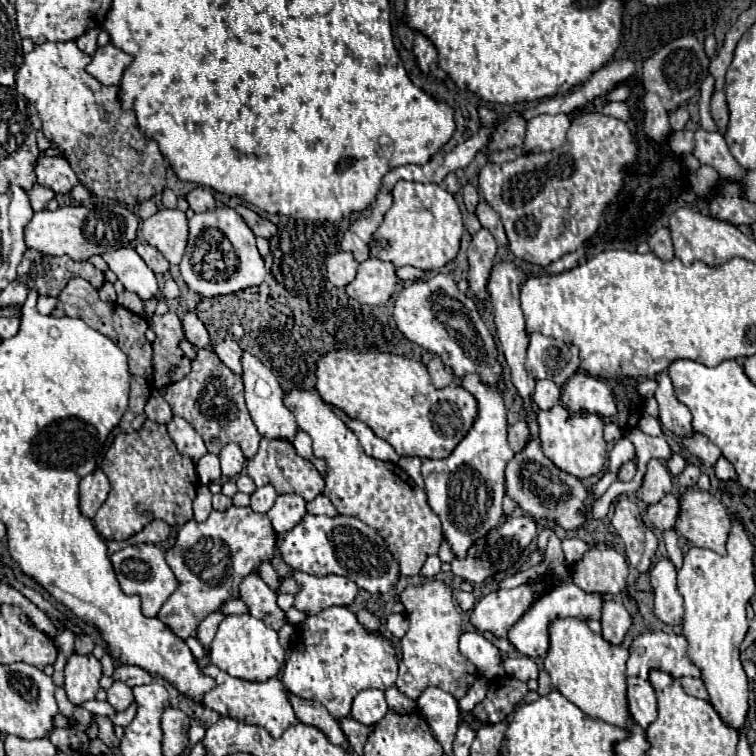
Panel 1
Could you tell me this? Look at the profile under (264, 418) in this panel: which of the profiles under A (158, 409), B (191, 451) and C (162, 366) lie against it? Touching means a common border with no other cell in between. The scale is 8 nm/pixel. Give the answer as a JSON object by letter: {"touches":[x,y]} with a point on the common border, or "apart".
{"A":"apart","B":"apart","C":"apart"}

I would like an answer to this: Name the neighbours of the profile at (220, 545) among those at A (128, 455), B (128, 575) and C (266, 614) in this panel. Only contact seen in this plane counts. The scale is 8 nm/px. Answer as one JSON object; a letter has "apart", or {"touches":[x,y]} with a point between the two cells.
{"A":{"touches":[185,523]},"B":{"touches":[175,578]},"C":{"touches":[243,579]}}

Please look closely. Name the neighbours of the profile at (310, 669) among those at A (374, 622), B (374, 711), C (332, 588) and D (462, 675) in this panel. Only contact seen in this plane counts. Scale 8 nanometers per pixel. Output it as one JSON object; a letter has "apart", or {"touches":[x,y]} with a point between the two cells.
{"A":{"touches":[363,626]},"B":{"touches":[363,690]},"C":{"touches":[327,607]},"D":{"touches":[397,671]}}

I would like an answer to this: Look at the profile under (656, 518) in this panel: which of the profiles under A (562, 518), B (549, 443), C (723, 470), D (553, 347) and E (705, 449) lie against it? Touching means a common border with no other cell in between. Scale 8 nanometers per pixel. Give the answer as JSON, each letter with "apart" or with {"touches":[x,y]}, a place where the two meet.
{"A":"apart","B":"apart","C":"apart","D":"apart","E":"apart"}

